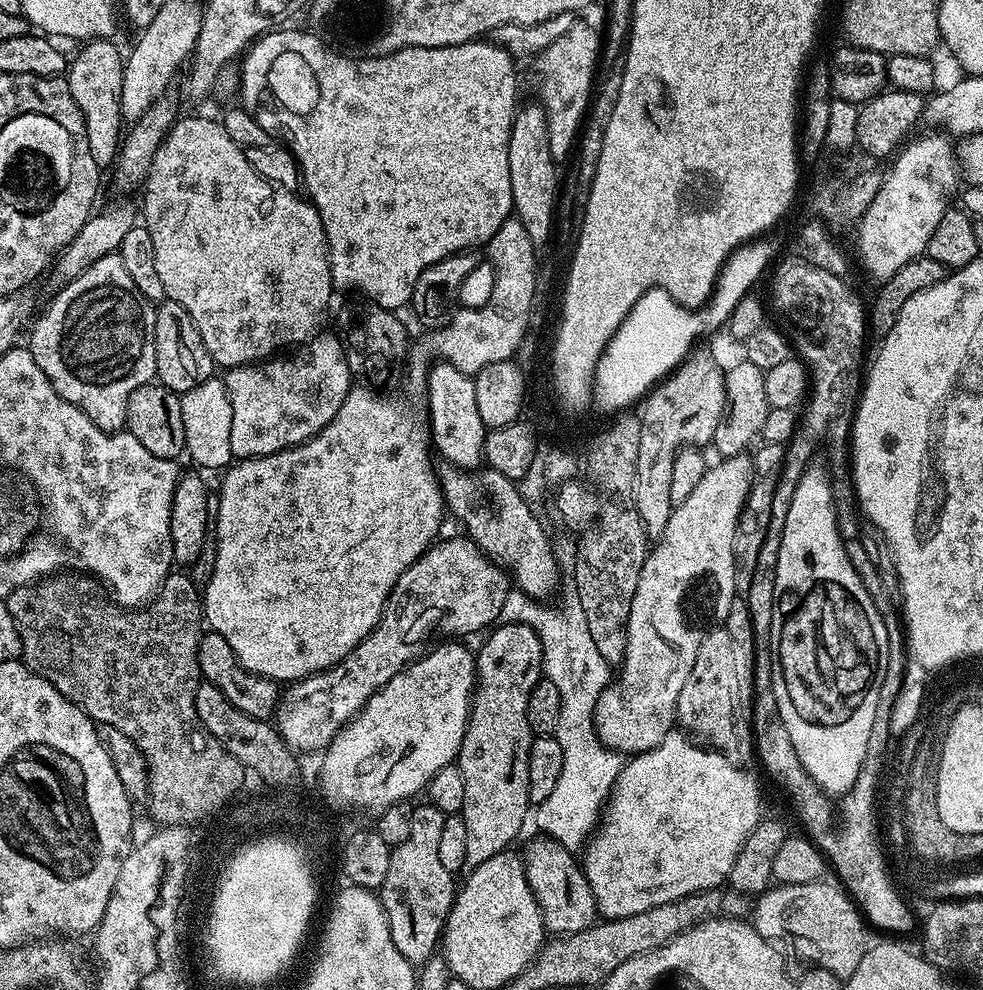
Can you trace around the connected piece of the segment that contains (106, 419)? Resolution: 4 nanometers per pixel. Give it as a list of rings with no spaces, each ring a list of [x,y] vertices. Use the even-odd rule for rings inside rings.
[[[119,254],[98,258],[78,278],[67,281],[65,288],[53,298],[44,316],[32,328],[32,337],[26,341],[34,362],[46,374],[50,386],[66,402],[78,406],[104,432],[119,432],[126,425],[126,402],[138,386],[153,383],[156,374],[154,362],[154,322],[156,308],[136,290],[134,278],[122,266]]]

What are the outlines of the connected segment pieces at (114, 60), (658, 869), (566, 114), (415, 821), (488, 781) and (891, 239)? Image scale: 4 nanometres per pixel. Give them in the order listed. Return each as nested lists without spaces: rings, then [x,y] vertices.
[[[93,38],[83,45],[84,48],[76,57],[71,57],[66,79],[70,86],[70,94],[74,102],[82,110],[82,118],[86,126],[86,142],[90,142],[90,154],[94,154],[94,162],[108,166],[115,161],[122,143],[122,78],[124,77],[125,57],[120,56],[118,49],[108,38]]]
[[[673,730],[658,746],[650,750],[633,755],[632,760],[623,765],[620,777],[616,779],[616,786],[608,797],[607,805],[602,813],[602,819],[594,835],[589,839],[583,849],[582,867],[585,878],[590,882],[590,890],[596,899],[596,911],[604,920],[617,920],[618,918],[630,918],[634,914],[642,914],[642,910],[650,910],[654,906],[662,906],[666,902],[674,902],[678,898],[686,898],[695,892],[705,892],[707,888],[720,888],[725,883],[746,842],[746,838],[756,829],[761,822],[760,813],[760,788],[750,773],[744,772],[743,767],[729,762],[721,752],[709,750],[699,743],[693,742],[683,731]]]
[[[577,22],[567,34],[562,34],[558,42],[541,52],[538,57],[540,63],[540,96],[539,103],[544,106],[546,122],[548,123],[548,137],[550,138],[550,154],[553,160],[563,162],[568,151],[573,151],[578,137],[582,132],[582,125],[586,120],[586,113],[590,108],[590,101],[594,96],[594,85],[597,83],[596,63],[602,60],[602,36],[596,33],[590,25]]]
[[[421,802],[412,808],[410,835],[392,849],[390,867],[386,869],[386,882],[378,889],[380,905],[388,919],[390,938],[398,946],[398,954],[413,966],[423,966],[428,959],[437,955],[438,945],[444,934],[444,923],[452,909],[458,891],[454,873],[442,866],[438,855],[445,813],[433,804]]]
[[[501,623],[484,638],[480,652],[478,648],[475,653],[476,687],[458,757],[458,767],[462,770],[466,790],[462,815],[466,822],[466,865],[469,869],[477,868],[486,862],[486,858],[494,858],[494,854],[505,851],[511,845],[508,843],[523,830],[524,819],[527,816],[529,819],[528,763],[534,733],[528,721],[528,703],[534,686],[542,679],[544,663],[538,634],[525,624]]]
[[[940,135],[924,136],[916,141],[913,139],[895,157],[897,160],[892,173],[889,174],[882,188],[875,189],[870,206],[858,221],[860,229],[856,232],[856,252],[860,255],[860,264],[864,267],[865,274],[870,279],[876,280],[875,282],[889,280],[911,260],[917,260],[918,257],[927,253],[928,243],[934,230],[938,230],[938,224],[942,222],[942,218],[948,213],[953,203],[952,195],[956,192],[956,176],[958,180],[958,156],[954,151],[953,141],[947,135]]]

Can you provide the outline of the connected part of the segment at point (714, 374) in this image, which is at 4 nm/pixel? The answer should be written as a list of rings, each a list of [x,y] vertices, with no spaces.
[[[699,348],[688,353],[688,356],[677,365],[675,371],[665,376],[649,391],[643,401],[644,408],[640,410],[639,452],[636,463],[636,479],[632,486],[632,491],[634,490],[632,506],[639,514],[644,533],[652,540],[659,539],[665,532],[666,522],[669,521],[669,515],[674,507],[670,502],[670,485],[673,462],[676,460],[678,452],[687,447],[702,448],[709,445],[713,434],[717,432],[717,426],[722,423],[727,409],[725,373],[722,368],[720,372],[715,358],[706,349]]]

